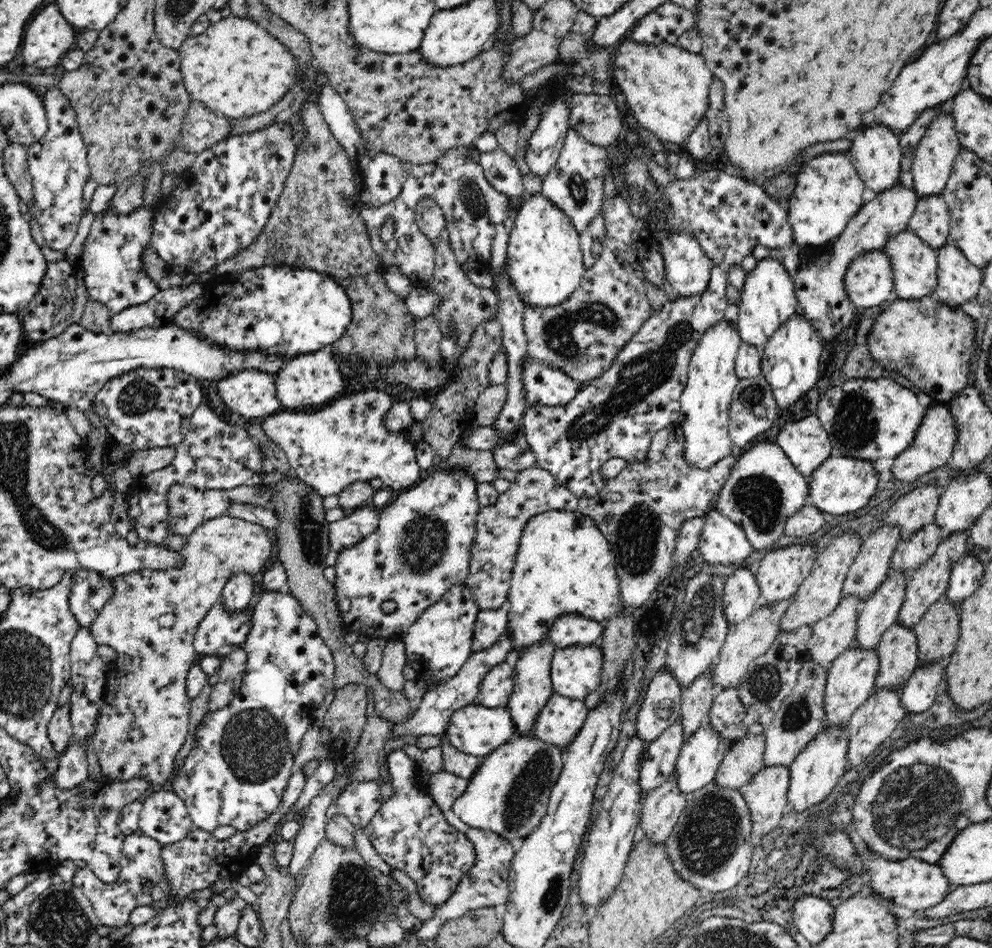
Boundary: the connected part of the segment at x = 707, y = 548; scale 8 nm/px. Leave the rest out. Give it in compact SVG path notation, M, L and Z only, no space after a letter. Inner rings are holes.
M713 508L704 516L699 550L708 564L739 564L750 556L753 548L740 525Z

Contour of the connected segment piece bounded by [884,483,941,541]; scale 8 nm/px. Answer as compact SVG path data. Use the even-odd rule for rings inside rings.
M932 485L920 487L904 494L888 514L884 514L886 525L900 529L900 541L918 532L923 526L934 523L935 513L941 490Z

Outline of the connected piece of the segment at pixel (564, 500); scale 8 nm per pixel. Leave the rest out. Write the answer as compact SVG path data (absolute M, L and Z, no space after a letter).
M536 464L520 471L510 488L495 504L482 507L476 521L476 536L471 546L470 566L466 586L481 611L499 609L507 601L509 582L516 564L522 531L534 516L544 512L578 512L579 498L560 485L550 472Z

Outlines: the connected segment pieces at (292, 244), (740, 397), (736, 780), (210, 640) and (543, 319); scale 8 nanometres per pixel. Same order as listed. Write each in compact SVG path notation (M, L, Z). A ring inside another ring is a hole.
M314 96L305 97L297 115L308 145L296 144L295 163L264 228L236 256L196 275L196 282L204 284L214 276L268 264L304 267L340 278L359 277L378 270L379 256L372 248L367 226L359 218L361 204L356 197L348 153L332 135Z
M762 373L758 378L739 382L734 389L729 412L729 434L737 453L749 449L755 444L757 436L778 426L776 419L780 415L773 398L772 389Z
M764 733L741 738L720 762L714 783L724 789L743 790L752 777L763 769L764 750Z
M218 601L208 611L195 632L193 648L200 656L217 655L225 645L242 646L252 628L252 610L230 613Z
M621 196L605 198L601 212L606 227L605 246L594 266L585 269L580 286L561 305L548 308L525 307L523 331L527 338L527 356L564 372L578 384L594 380L612 367L620 349L654 314L646 297L647 282L642 268L644 250L651 244L646 219L638 219Z

